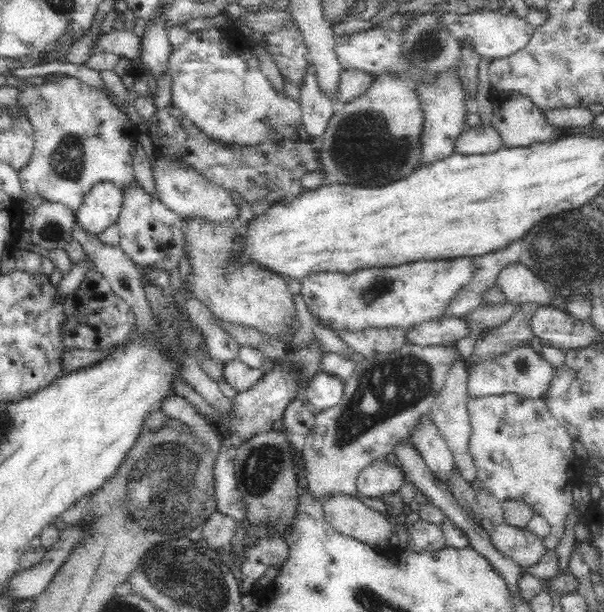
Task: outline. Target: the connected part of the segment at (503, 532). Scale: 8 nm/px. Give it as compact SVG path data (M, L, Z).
M504 521L494 524L488 537L502 557L511 559L522 568L536 563L545 550L541 537L534 535L527 526L514 527Z

